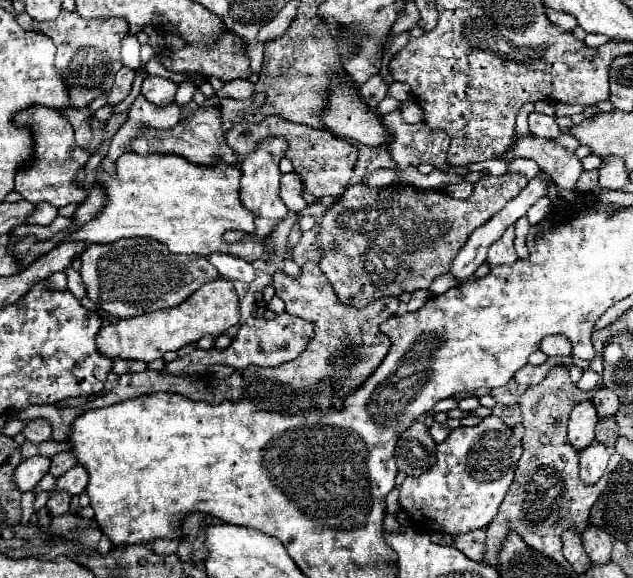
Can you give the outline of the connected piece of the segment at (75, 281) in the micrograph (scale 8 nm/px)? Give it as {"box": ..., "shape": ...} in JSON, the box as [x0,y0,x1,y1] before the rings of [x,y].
{"box":[65,267,85,299],"shape":[[[69,267],[69,271],[65,271],[67,277],[69,277],[69,291],[77,297],[77,299],[83,299],[85,297],[85,285],[83,285],[83,279],[77,271],[73,271],[73,267]]]}

